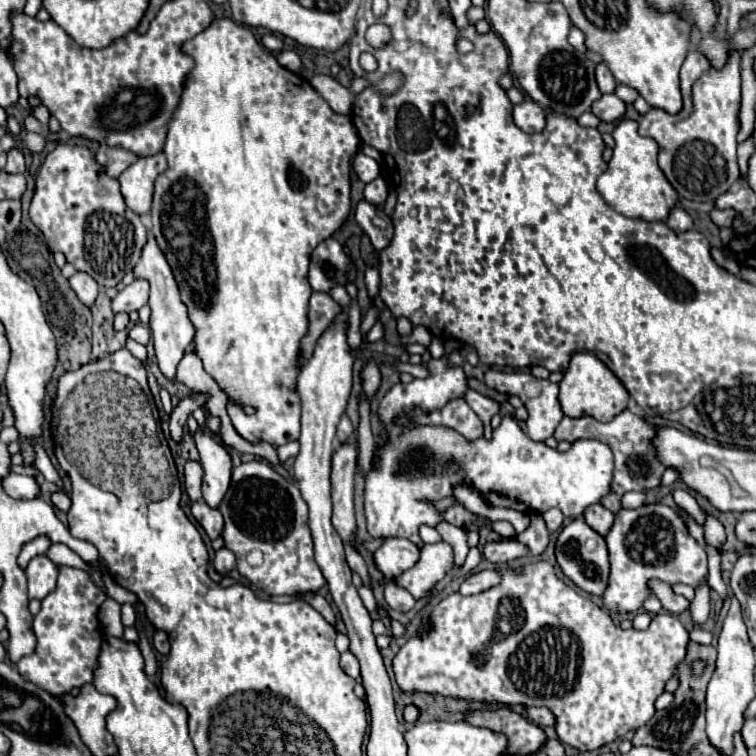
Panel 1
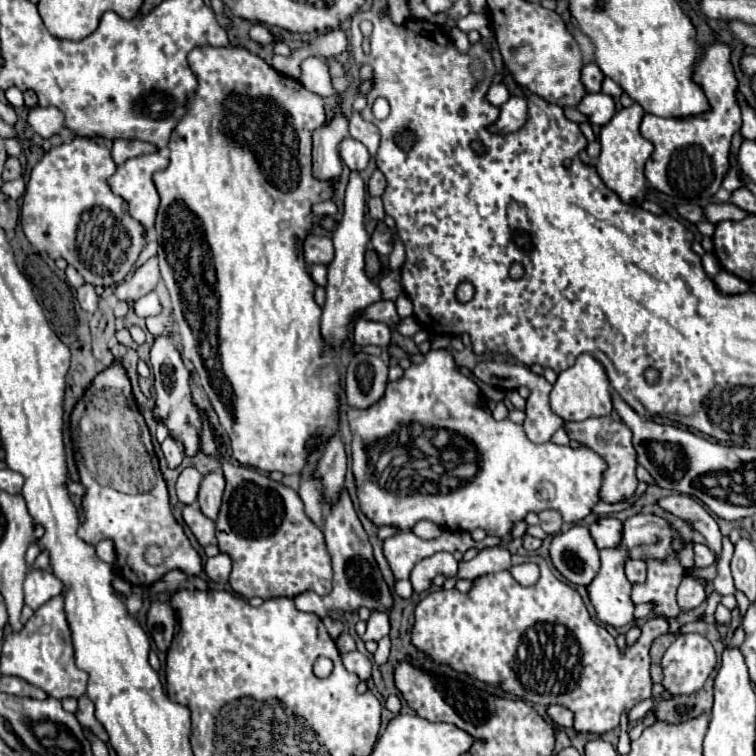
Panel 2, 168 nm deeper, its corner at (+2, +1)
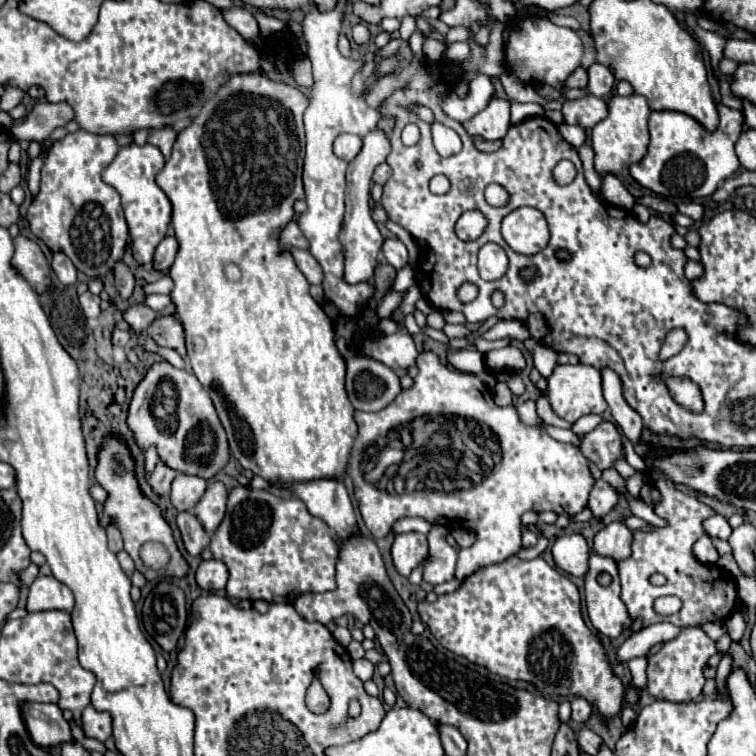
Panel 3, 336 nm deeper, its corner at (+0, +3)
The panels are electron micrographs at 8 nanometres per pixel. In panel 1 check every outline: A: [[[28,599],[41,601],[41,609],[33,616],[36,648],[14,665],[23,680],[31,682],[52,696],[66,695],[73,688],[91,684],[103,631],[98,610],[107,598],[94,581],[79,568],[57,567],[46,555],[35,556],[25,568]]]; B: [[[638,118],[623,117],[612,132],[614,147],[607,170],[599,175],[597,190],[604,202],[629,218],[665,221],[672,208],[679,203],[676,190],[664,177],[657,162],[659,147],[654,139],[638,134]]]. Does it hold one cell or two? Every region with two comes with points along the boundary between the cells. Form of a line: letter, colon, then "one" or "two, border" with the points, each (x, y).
A: two, border (58, 567), (55, 588), (40, 600)
B: one

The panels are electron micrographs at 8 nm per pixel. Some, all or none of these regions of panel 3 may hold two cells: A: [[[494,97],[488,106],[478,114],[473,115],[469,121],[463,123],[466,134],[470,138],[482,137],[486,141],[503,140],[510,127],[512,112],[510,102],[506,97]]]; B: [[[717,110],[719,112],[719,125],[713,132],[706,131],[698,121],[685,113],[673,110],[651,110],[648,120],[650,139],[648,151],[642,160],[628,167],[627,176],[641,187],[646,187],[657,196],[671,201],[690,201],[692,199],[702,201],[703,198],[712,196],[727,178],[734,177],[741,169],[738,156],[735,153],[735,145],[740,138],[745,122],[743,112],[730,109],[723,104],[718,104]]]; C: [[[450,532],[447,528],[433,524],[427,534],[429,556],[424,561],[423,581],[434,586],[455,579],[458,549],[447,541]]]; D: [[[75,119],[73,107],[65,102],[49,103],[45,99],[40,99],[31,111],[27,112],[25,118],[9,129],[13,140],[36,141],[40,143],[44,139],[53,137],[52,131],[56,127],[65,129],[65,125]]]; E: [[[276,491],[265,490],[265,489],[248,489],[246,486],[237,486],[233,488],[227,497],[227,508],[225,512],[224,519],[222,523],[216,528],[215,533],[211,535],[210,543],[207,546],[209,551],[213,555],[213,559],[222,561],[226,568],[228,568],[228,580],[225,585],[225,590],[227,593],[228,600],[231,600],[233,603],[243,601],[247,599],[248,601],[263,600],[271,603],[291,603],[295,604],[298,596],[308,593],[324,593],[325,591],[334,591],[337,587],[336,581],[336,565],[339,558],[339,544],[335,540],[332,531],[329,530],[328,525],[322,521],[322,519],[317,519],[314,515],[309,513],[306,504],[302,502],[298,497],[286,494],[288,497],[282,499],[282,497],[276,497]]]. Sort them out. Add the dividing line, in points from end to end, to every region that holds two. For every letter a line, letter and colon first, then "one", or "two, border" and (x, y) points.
A: one
B: one
C: one
D: one
E: one

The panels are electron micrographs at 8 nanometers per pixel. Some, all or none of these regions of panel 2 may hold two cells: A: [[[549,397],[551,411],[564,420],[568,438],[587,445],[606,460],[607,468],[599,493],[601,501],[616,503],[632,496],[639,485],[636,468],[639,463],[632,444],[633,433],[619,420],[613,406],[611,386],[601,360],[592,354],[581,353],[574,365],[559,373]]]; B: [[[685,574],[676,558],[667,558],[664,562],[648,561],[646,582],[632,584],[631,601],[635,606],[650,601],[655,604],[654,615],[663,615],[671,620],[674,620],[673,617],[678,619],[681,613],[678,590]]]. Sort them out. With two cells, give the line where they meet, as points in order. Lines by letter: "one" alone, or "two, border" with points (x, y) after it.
A: two, border (613, 415), (589, 417), (578, 421), (568, 420), (565, 422)
B: one

